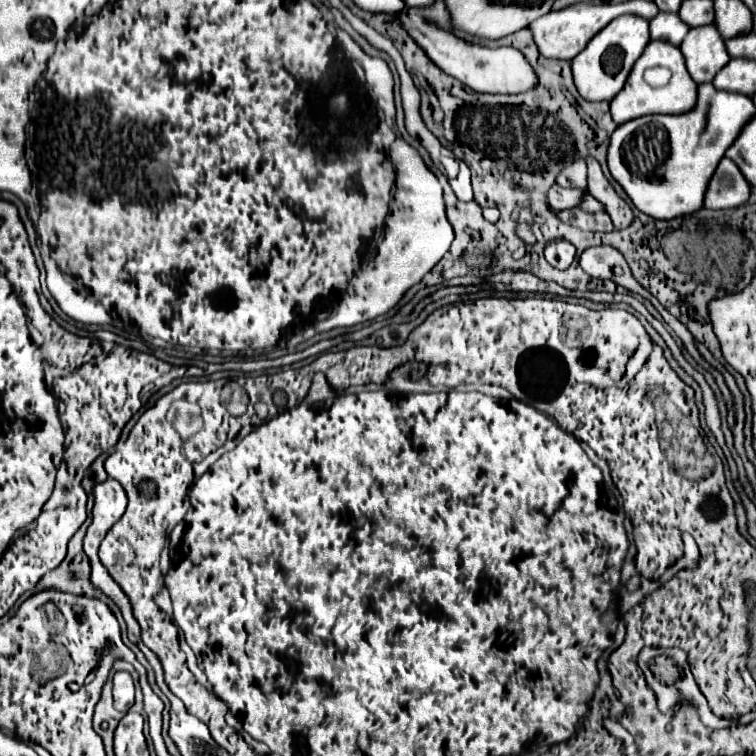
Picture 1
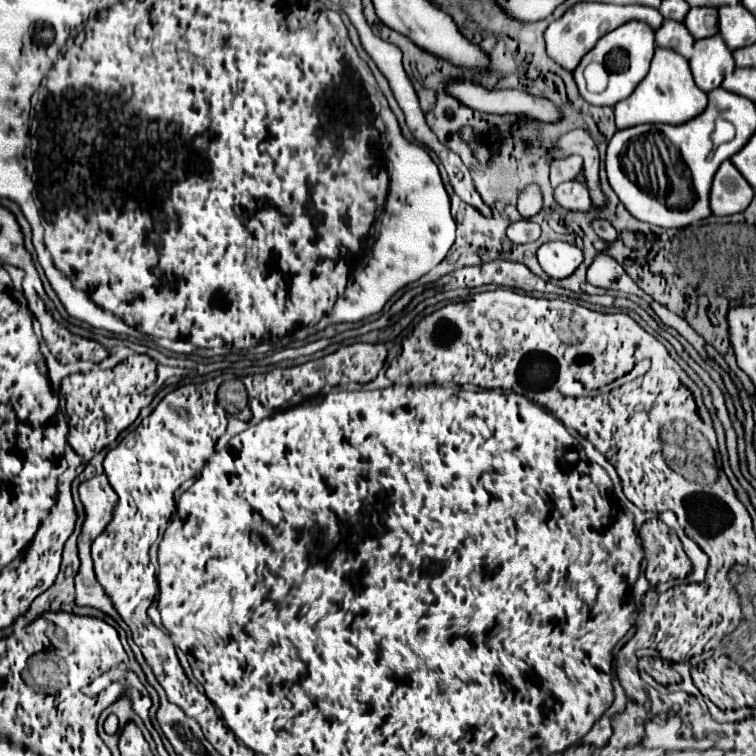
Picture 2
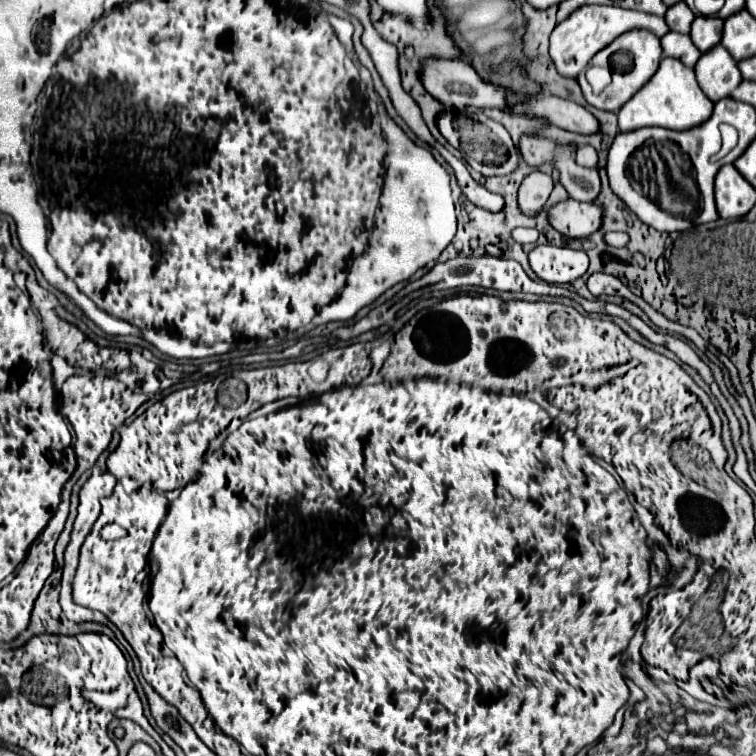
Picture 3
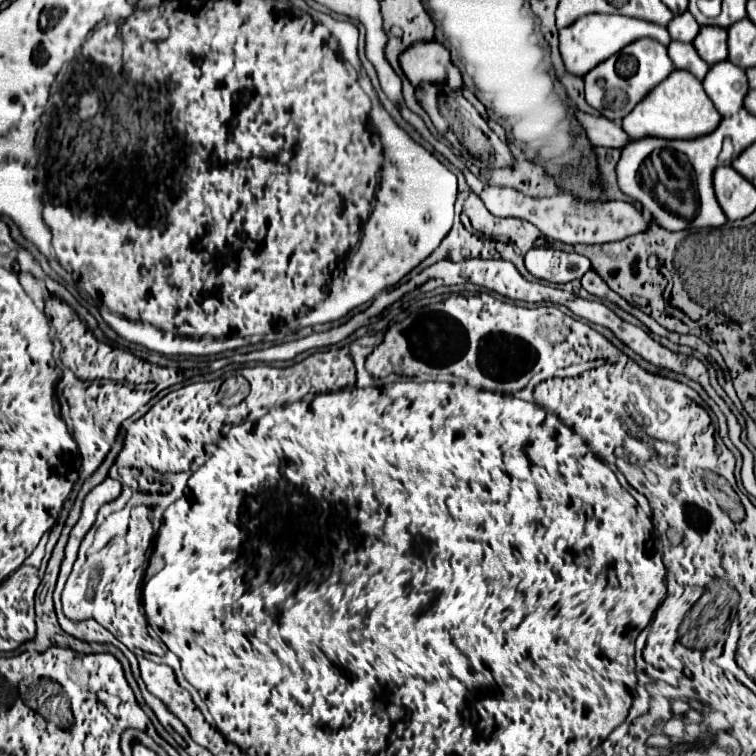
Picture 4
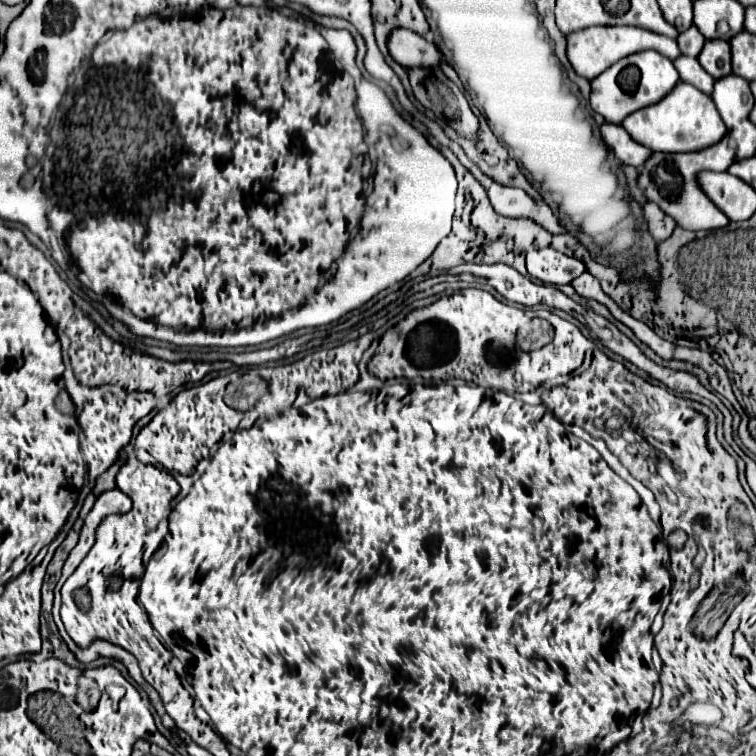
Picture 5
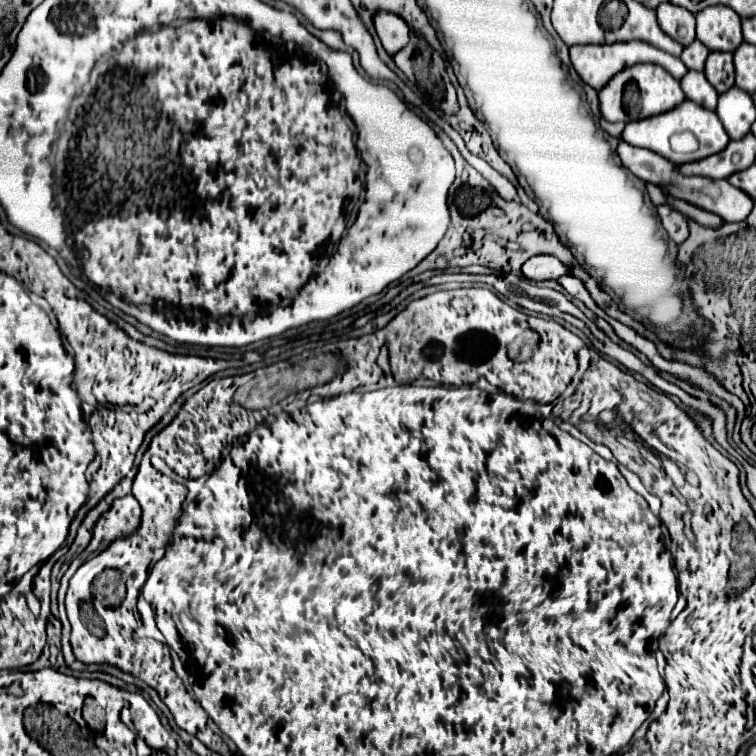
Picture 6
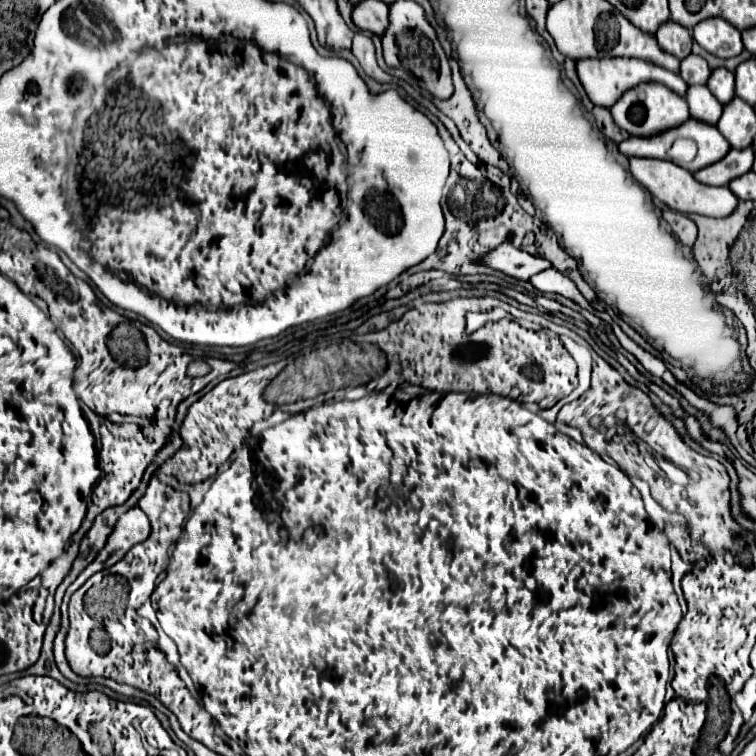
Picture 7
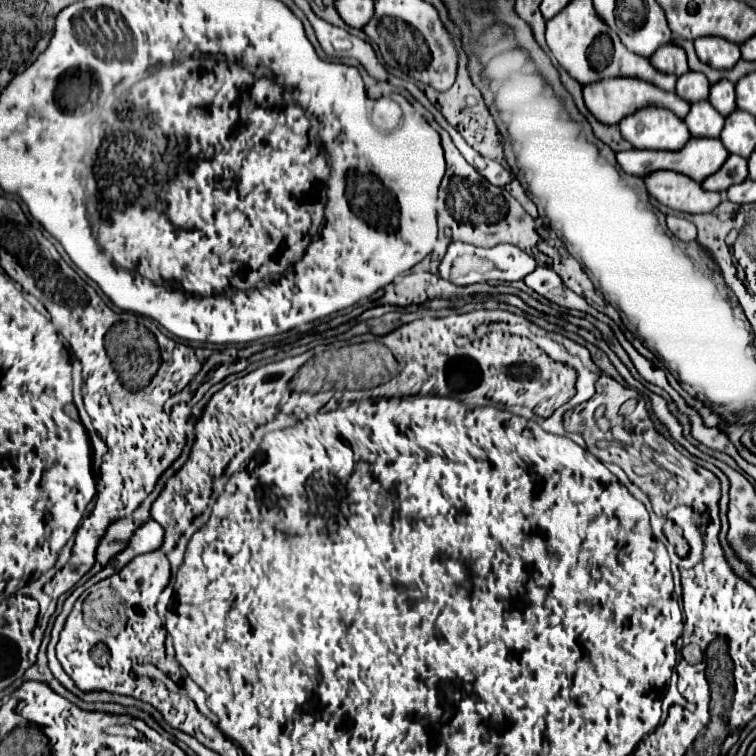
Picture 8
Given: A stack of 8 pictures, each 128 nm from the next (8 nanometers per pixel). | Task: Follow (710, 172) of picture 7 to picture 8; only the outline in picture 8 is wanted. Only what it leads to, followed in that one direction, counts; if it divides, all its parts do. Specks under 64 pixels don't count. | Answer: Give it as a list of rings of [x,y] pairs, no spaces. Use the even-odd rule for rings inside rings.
[[[728,156],[728,160],[722,164],[722,168],[708,176],[702,182],[704,190],[712,190],[712,192],[722,192],[728,190],[732,184],[740,184],[744,178],[748,176],[748,168],[746,168],[746,160],[742,156]]]

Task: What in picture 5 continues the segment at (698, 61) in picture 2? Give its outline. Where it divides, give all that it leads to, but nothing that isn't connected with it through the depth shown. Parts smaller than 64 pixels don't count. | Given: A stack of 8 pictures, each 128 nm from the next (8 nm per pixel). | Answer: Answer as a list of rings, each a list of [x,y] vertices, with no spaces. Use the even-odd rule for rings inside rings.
[[[734,74],[724,76],[724,80],[716,80],[712,100],[728,130],[746,120],[754,106],[754,96],[750,92],[748,82],[740,80]]]

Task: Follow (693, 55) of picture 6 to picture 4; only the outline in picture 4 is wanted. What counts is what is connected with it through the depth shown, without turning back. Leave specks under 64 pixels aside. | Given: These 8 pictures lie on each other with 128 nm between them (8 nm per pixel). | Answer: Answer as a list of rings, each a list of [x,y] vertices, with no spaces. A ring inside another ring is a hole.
[[[684,12],[684,16],[674,16],[672,24],[668,26],[668,32],[670,32],[672,40],[692,44],[696,34],[700,32],[700,24],[694,20],[694,16],[690,12]]]

